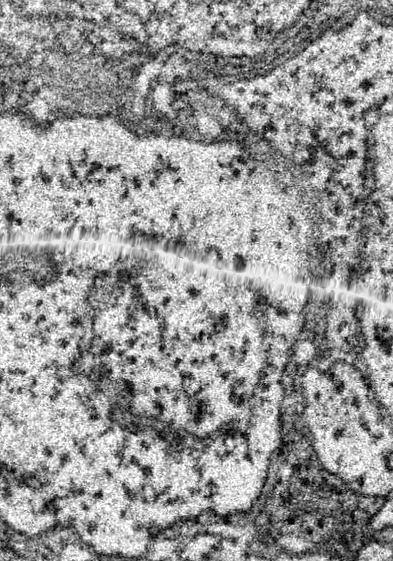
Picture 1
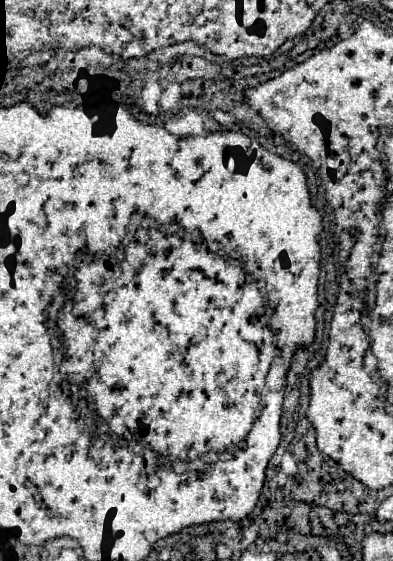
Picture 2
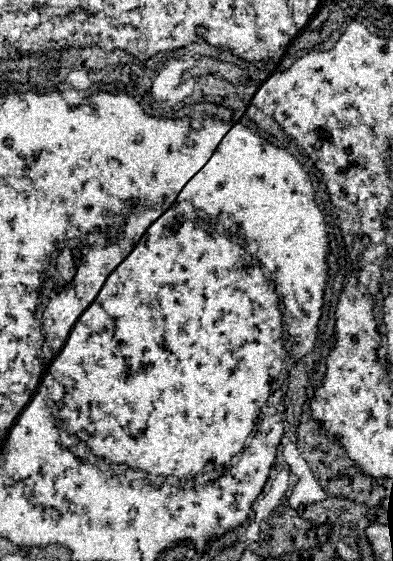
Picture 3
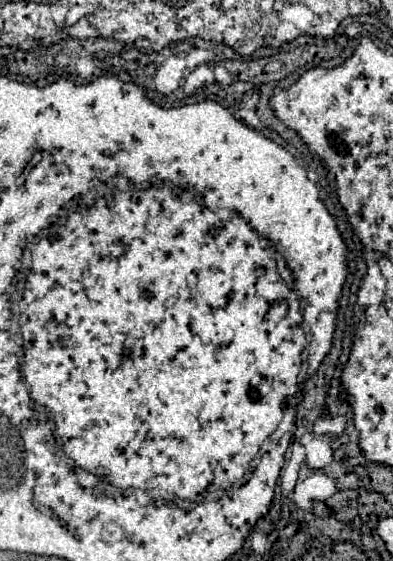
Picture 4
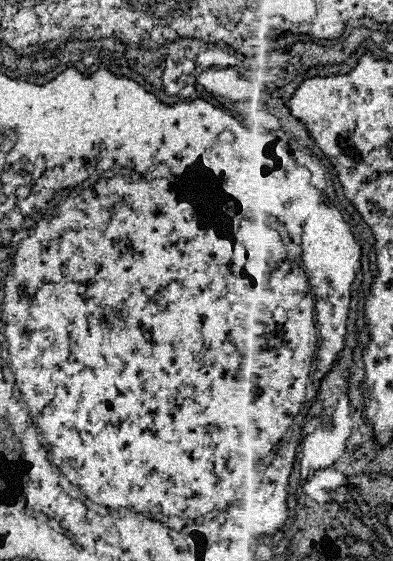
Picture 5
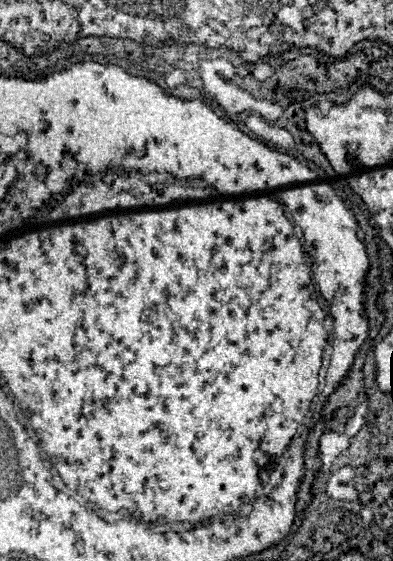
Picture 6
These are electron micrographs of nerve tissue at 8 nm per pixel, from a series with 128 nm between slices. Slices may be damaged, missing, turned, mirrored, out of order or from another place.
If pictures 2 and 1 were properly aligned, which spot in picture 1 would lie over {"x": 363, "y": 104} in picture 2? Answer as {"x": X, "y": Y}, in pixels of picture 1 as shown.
{"x": 358, "y": 103}

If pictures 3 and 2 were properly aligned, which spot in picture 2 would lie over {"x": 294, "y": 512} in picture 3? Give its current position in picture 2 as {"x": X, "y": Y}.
{"x": 296, "y": 514}

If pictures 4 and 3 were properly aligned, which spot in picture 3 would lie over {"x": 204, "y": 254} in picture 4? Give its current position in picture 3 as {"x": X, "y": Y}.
{"x": 200, "y": 251}

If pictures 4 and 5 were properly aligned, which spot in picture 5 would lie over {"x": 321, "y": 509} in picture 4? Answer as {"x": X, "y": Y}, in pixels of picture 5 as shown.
{"x": 321, "y": 505}

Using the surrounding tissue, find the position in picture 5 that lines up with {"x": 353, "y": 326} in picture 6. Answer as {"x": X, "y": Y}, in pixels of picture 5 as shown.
{"x": 355, "y": 329}

